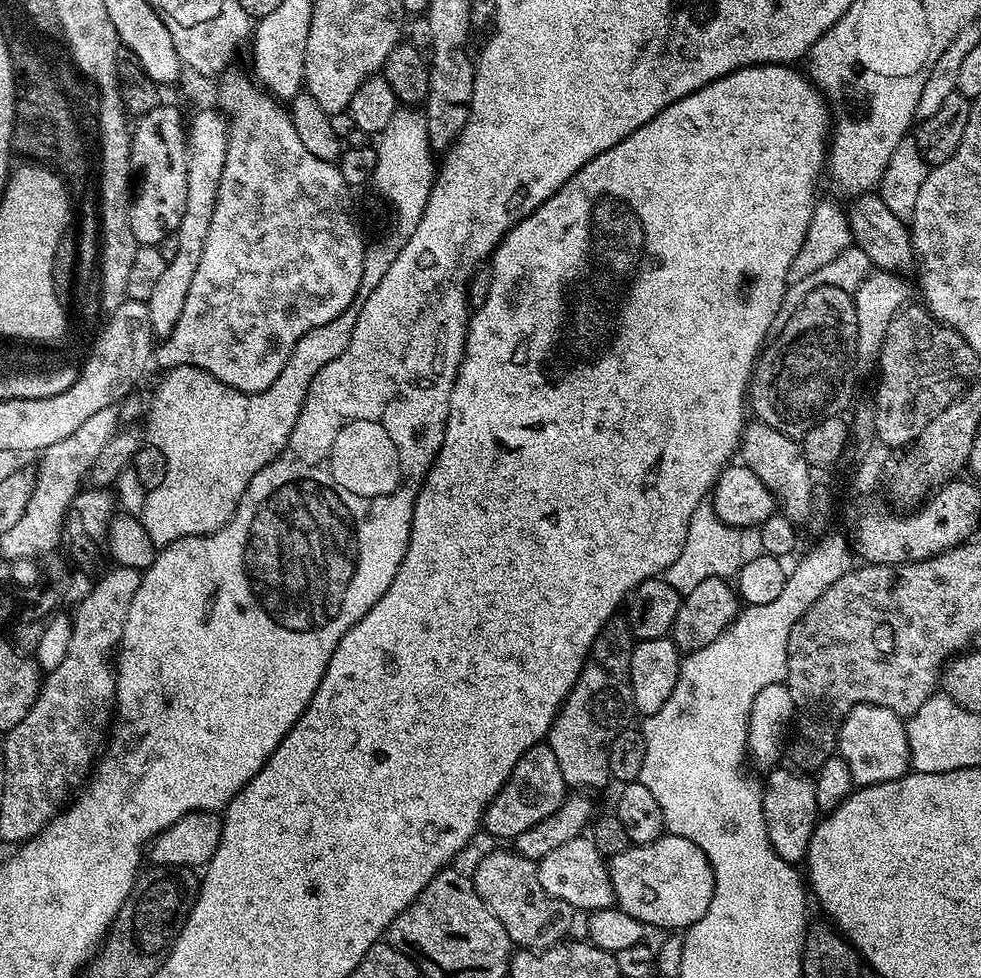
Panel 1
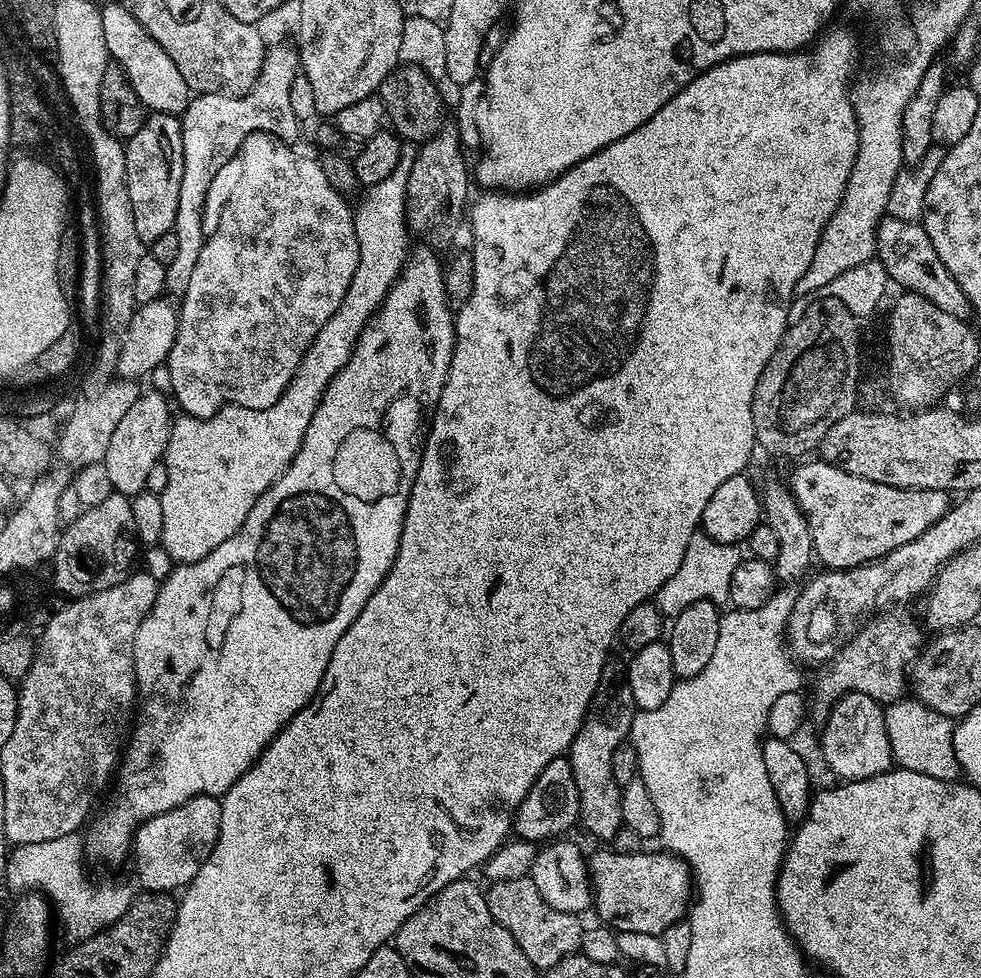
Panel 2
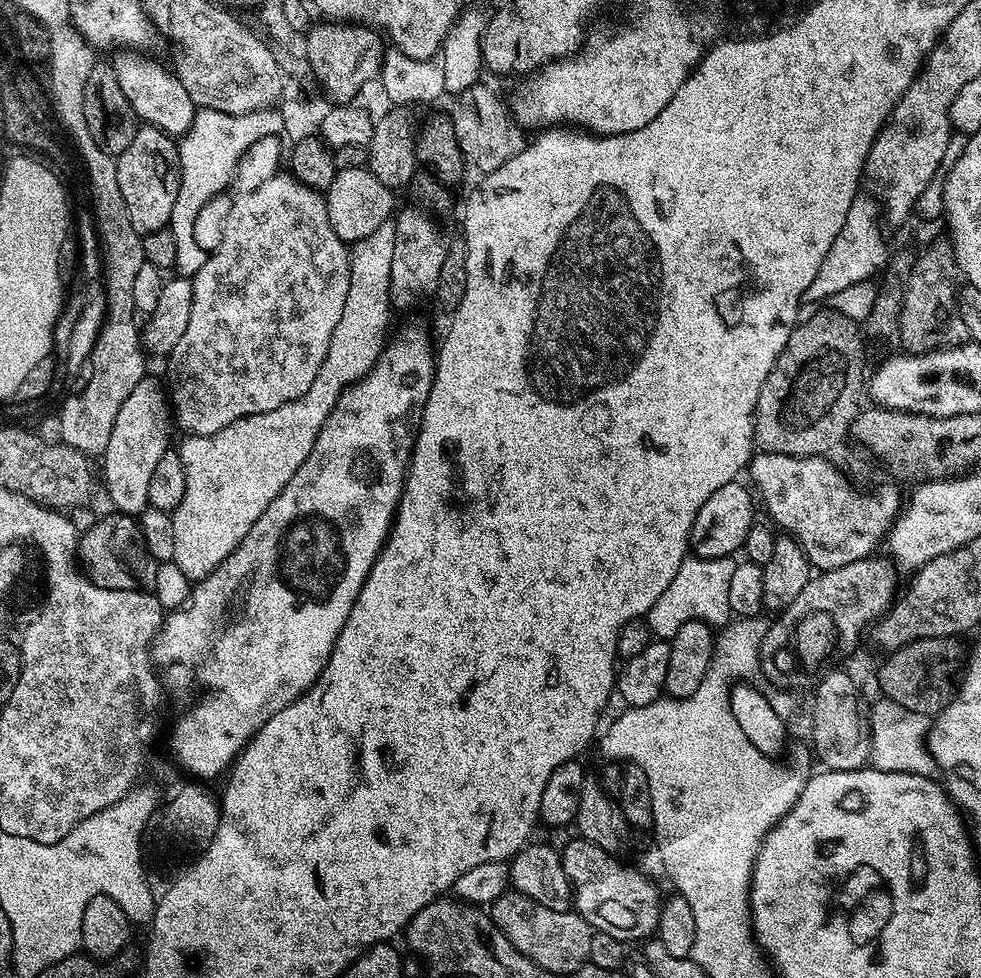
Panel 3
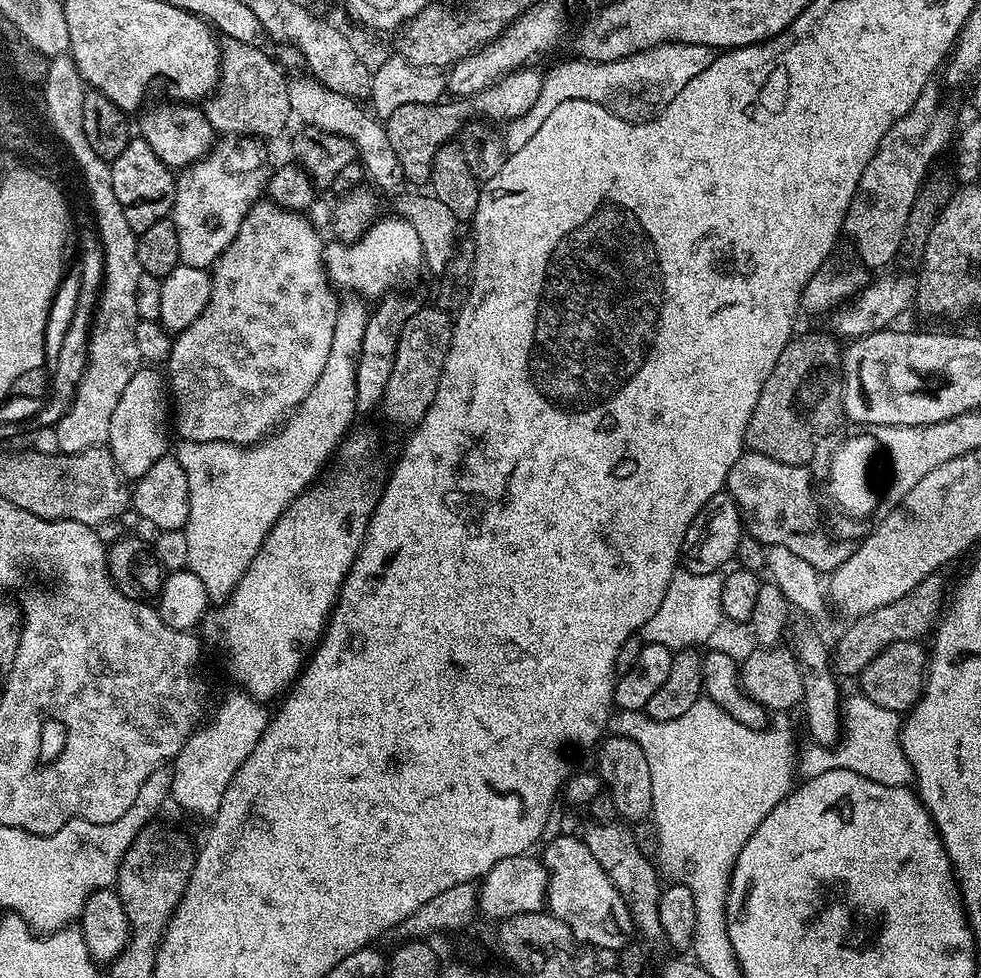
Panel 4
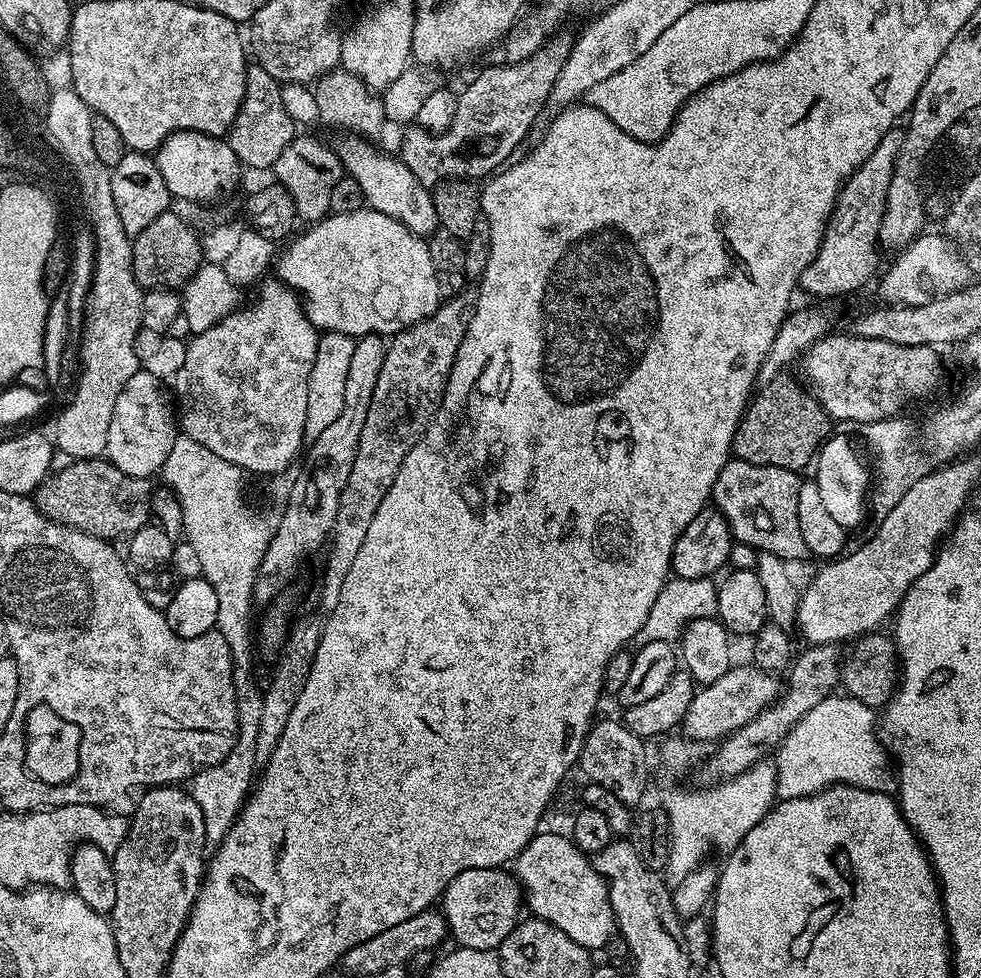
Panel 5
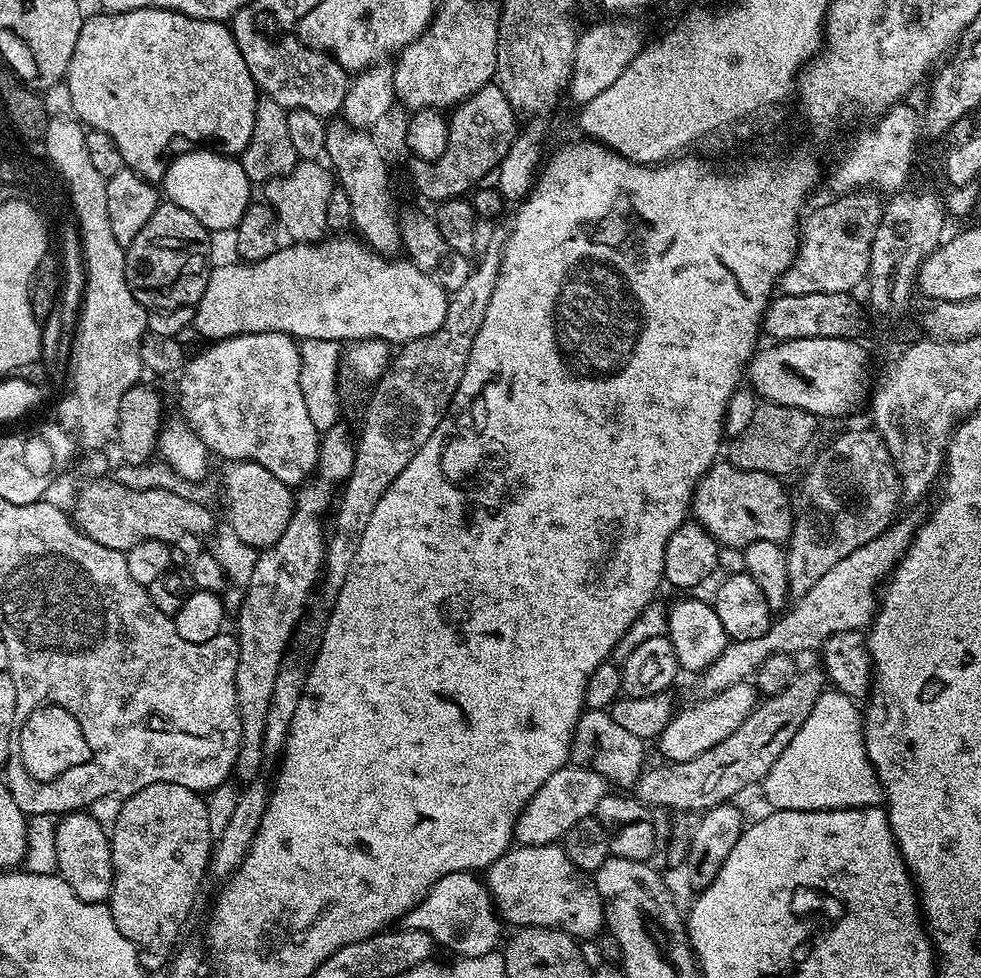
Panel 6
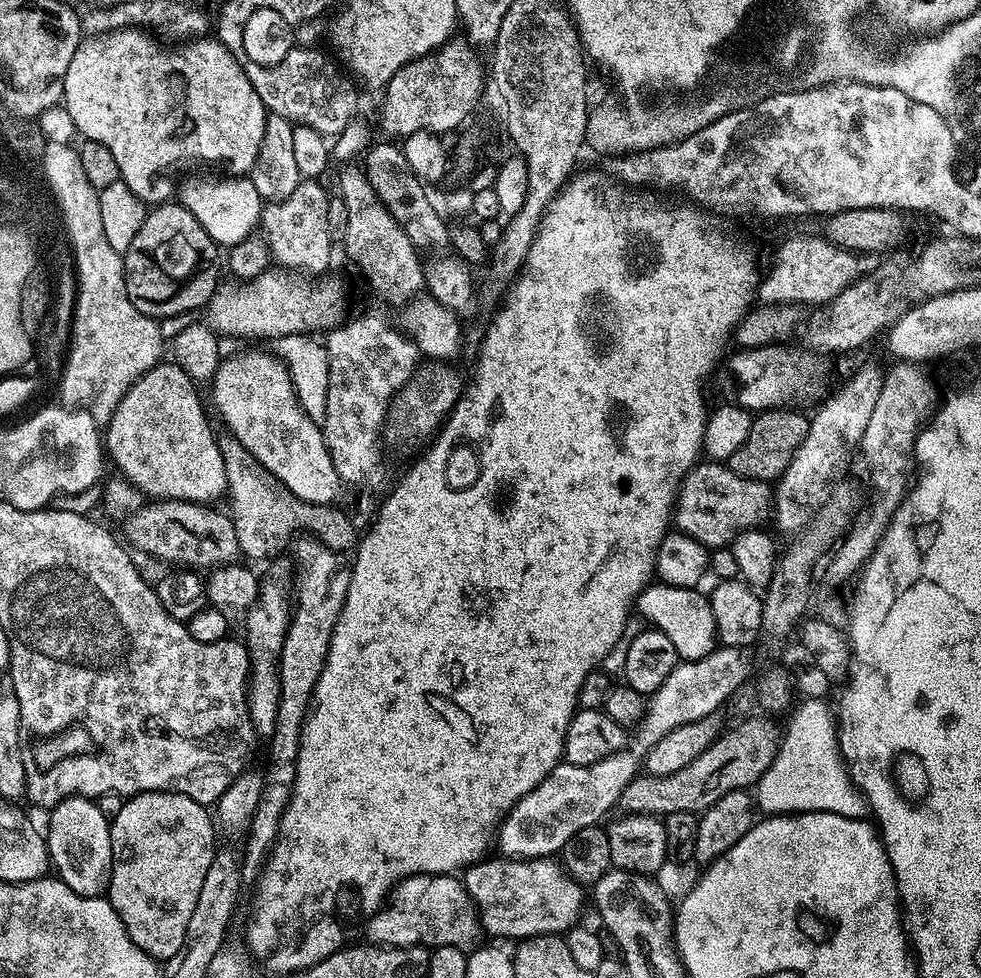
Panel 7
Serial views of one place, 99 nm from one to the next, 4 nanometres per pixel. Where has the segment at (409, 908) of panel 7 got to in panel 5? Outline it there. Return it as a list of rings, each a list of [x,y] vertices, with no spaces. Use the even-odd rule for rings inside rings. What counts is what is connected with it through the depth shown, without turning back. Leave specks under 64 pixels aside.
[[[503,867],[471,868],[462,870],[446,886],[442,897],[444,921],[448,924],[449,933],[461,948],[470,950],[496,950],[500,943],[514,930],[521,919],[522,889],[519,880],[511,871]]]

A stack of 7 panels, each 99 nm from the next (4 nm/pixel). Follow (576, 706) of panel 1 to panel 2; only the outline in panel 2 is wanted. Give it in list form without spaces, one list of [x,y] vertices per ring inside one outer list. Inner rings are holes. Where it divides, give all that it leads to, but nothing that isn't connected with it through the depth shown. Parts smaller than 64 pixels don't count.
[[[609,662],[602,670],[602,678],[598,682],[598,690],[594,694],[588,714],[585,716],[574,742],[566,753],[570,766],[574,770],[574,786],[578,786],[578,798],[580,799],[579,823],[592,836],[604,840],[600,842],[612,842],[622,830],[624,819],[622,818],[622,784],[616,781],[616,768],[612,765],[612,759],[616,756],[616,747],[629,739],[632,730],[632,718],[638,709],[634,702],[634,694],[630,694],[630,686],[623,663]]]

